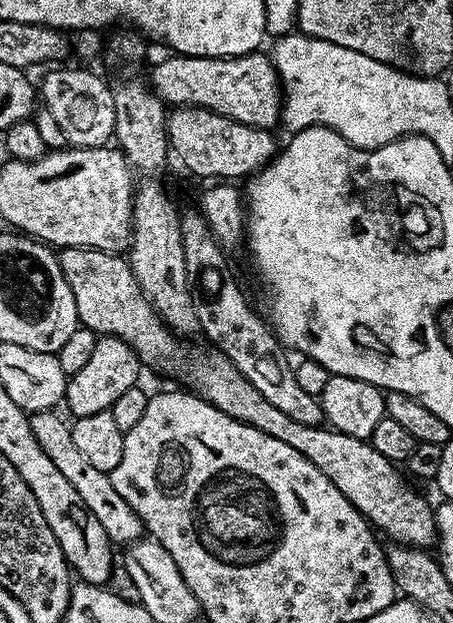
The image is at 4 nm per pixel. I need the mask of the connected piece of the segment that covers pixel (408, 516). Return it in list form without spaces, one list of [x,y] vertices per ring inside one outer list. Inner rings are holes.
[[[61,248],[58,255],[62,274],[76,299],[76,314],[83,327],[100,336],[122,338],[122,342],[126,342],[134,350],[134,354],[145,369],[153,368],[154,371],[165,372],[168,376],[176,372],[177,378],[184,383],[181,385],[187,386],[195,395],[201,396],[203,400],[222,410],[222,414],[243,424],[254,426],[278,438],[278,442],[286,442],[286,446],[294,446],[298,454],[314,462],[314,466],[318,466],[318,470],[322,470],[322,474],[326,474],[326,478],[330,478],[330,482],[334,482],[334,486],[342,490],[344,497],[365,516],[373,529],[381,533],[384,531],[389,536],[389,541],[425,550],[431,549],[437,543],[436,513],[433,505],[431,503],[428,505],[418,493],[412,492],[411,486],[407,484],[409,481],[402,475],[401,469],[386,458],[382,458],[382,454],[374,450],[372,443],[350,438],[350,434],[342,434],[328,426],[302,426],[302,422],[294,422],[294,418],[289,418],[287,414],[282,414],[282,410],[270,406],[270,402],[266,402],[266,398],[262,398],[262,394],[258,394],[258,390],[250,386],[250,382],[240,373],[238,366],[234,366],[234,362],[230,362],[230,358],[226,358],[226,354],[222,354],[215,346],[203,346],[204,348],[196,348],[193,352],[188,348],[180,348],[179,342],[176,341],[179,340],[177,333],[173,332],[157,314],[155,306],[146,298],[142,286],[138,284],[138,278],[134,278],[132,268],[123,255],[103,252],[97,248]]]

